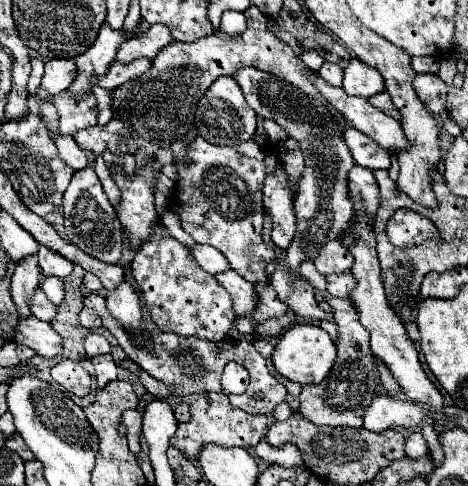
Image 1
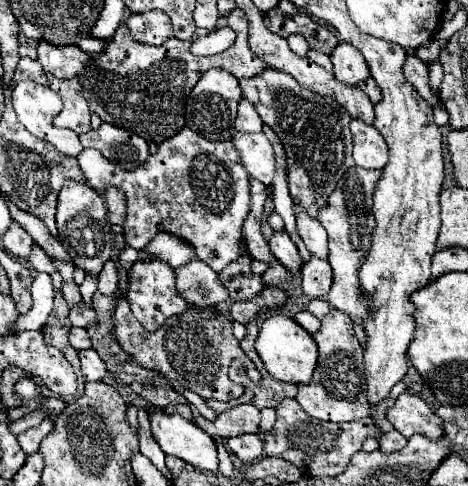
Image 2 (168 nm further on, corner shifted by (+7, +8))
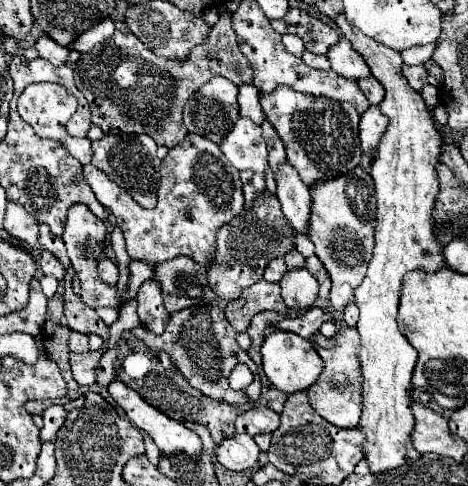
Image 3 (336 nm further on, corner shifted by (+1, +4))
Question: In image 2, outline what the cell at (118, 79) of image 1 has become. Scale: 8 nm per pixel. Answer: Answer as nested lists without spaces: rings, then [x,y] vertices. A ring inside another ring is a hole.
[[[40,42],[38,60],[46,72],[54,74],[56,78],[68,80],[84,70],[84,64],[88,64],[90,54],[82,52],[76,46],[52,46],[48,42]]]

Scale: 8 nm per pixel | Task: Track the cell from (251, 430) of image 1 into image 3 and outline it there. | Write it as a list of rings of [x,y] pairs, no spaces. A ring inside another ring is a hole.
[[[256,406],[252,410],[242,412],[236,418],[236,434],[248,434],[256,436],[260,432],[274,432],[280,424],[280,416],[274,414],[266,406]]]

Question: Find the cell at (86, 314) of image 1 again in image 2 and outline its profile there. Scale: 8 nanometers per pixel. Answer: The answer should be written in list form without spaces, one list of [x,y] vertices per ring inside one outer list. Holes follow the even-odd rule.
[[[82,304],[82,306],[74,306],[70,310],[70,322],[72,322],[72,326],[90,328],[90,326],[98,324],[98,316],[96,316],[96,312],[90,306]]]

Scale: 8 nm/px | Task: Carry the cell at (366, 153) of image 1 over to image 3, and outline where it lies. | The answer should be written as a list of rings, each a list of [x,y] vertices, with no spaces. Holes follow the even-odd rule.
[[[372,106],[360,116],[360,142],[362,142],[362,154],[370,154],[374,148],[378,148],[380,138],[384,136],[388,126],[386,116],[380,112],[378,106]]]

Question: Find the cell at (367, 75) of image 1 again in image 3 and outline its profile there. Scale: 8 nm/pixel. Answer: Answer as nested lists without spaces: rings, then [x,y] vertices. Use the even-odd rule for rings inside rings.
[[[340,38],[340,42],[330,48],[330,52],[326,54],[332,70],[338,72],[340,76],[348,78],[348,80],[360,80],[360,78],[368,78],[370,76],[370,68],[364,62],[364,58],[348,44],[346,38]]]

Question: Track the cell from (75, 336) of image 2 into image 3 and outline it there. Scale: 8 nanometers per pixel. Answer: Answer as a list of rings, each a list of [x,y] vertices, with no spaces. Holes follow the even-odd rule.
[[[72,332],[70,340],[68,340],[68,346],[70,346],[72,352],[88,352],[90,350],[88,336],[82,334],[82,332]]]

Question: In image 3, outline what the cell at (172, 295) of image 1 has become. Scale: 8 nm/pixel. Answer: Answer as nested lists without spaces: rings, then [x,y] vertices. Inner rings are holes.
[[[154,278],[146,280],[138,290],[138,316],[142,326],[154,334],[162,334],[166,322],[170,320],[162,302],[162,288]]]

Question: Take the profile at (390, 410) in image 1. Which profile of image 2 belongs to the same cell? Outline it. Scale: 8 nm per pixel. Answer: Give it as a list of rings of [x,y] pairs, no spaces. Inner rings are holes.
[[[402,392],[394,406],[388,408],[386,416],[404,438],[410,438],[414,434],[422,434],[432,442],[444,438],[442,420],[420,396],[414,396],[410,392]]]

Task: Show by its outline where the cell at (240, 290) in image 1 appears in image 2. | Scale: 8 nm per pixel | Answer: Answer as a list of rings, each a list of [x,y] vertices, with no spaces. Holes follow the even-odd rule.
[[[190,260],[174,268],[176,290],[194,306],[212,306],[228,300],[228,292],[218,280],[218,274],[202,260]]]

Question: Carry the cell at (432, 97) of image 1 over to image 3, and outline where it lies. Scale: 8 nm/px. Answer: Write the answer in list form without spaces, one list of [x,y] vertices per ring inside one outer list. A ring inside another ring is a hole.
[[[402,66],[402,74],[406,76],[406,80],[410,82],[410,86],[414,90],[422,90],[422,86],[428,82],[428,70],[424,66]]]

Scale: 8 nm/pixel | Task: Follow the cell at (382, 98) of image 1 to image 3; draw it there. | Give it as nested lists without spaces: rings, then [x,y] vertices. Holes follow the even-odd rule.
[[[370,76],[370,78],[366,78],[366,80],[360,80],[358,86],[360,86],[360,90],[366,94],[366,98],[370,100],[372,106],[378,106],[378,104],[384,100],[384,88],[382,88],[382,84],[380,84],[376,78]]]

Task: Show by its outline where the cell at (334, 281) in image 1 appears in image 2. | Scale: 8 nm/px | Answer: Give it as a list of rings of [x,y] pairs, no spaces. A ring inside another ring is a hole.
[[[312,256],[302,268],[302,290],[310,298],[326,296],[332,284],[332,268],[326,260]]]

